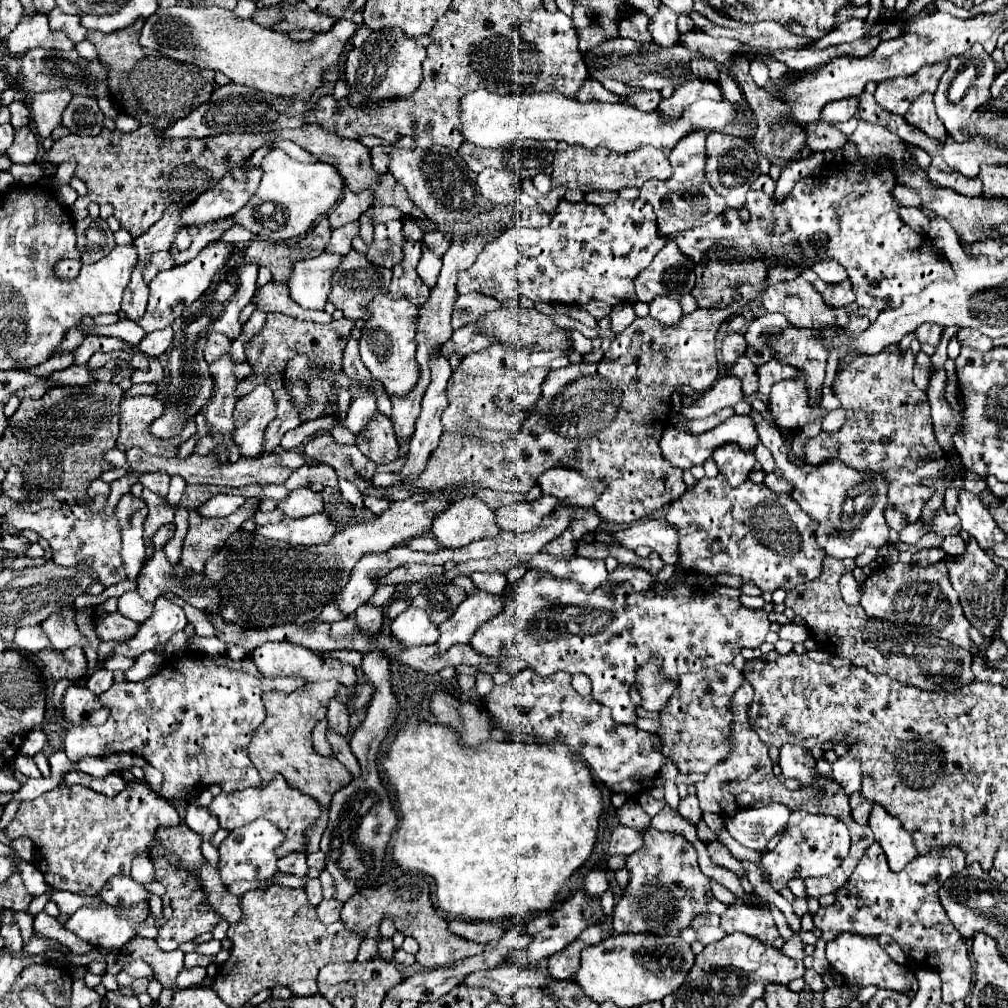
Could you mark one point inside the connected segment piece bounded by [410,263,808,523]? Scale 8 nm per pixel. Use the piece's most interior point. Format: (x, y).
(609, 428)

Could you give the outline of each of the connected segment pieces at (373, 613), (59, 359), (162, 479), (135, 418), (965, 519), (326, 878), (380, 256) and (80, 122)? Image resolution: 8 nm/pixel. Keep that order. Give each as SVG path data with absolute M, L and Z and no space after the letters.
M370 603L360 605L354 611L356 617L356 625L360 629L360 633L364 633L368 639L376 637L384 625L384 609L382 607L374 607Z
M70 351L70 353L58 353L58 355L52 355L46 363L42 363L38 367L32 367L32 369L26 369L26 371L36 373L36 375L50 375L54 371L68 369L72 363L74 363L74 351Z
M150 473L150 475L144 477L144 485L153 493L166 499L170 485L170 477L166 473Z
M134 395L122 399L122 419L120 419L120 437L118 437L118 449L126 451L130 447L140 447L148 451L150 455L160 457L176 457L178 447L188 441L196 433L194 421L190 421L182 435L176 439L160 441L154 439L148 431L150 423L162 415L162 401L150 395Z
M962 491L960 503L958 503L958 515L962 521L962 529L968 531L970 537L978 539L978 545L984 551L992 549L994 543L1006 539L1006 533L1002 533L998 529L998 525L990 517L988 509L980 503L978 495L970 495L968 491Z
M324 869L322 873L320 873L320 883L322 883L322 893L324 893L324 899L330 899L332 895L334 895L334 879L332 879L332 875Z
M402 221L378 223L374 231L374 243L370 245L366 257L370 263L392 269L404 257L402 247L408 239L402 233Z
M74 95L62 115L62 125L74 135L98 135L104 127L104 115L92 97Z

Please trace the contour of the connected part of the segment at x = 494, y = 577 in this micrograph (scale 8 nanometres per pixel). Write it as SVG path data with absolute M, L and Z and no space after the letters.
M494 571L490 575L470 575L472 583L482 589L482 591L488 591L488 593L502 593L504 587L506 587L506 577L500 573L500 571Z

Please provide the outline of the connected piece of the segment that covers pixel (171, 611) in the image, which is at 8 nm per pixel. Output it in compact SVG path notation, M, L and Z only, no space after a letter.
M158 597L150 619L146 619L146 623L140 625L140 631L136 633L136 637L124 645L118 645L116 649L120 649L118 653L122 653L126 657L136 659L142 653L154 649L156 643L170 641L170 637L174 633L182 631L186 627L186 623L188 621L184 617L184 611L178 605L170 603L168 599Z

